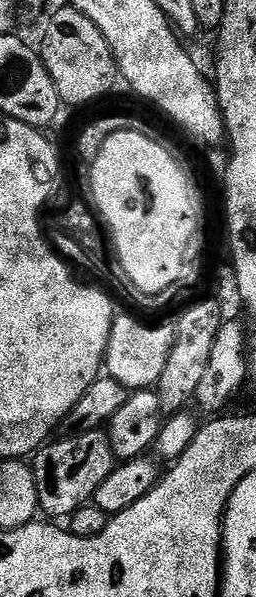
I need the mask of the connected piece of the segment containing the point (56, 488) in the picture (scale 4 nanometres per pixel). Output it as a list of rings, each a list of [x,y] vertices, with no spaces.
[[[104,429],[61,436],[58,439],[58,442],[53,440],[42,446],[31,458],[37,504],[40,513],[49,520],[68,519],[70,514],[86,505],[96,495],[99,484],[103,484],[103,480],[111,476],[115,465],[109,435]]]

